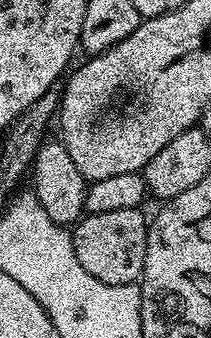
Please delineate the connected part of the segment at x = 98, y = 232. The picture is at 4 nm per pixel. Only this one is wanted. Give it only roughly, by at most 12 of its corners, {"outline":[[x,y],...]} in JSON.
{"outline":[[86,213],[76,259],[100,283],[141,282],[148,217]]}

